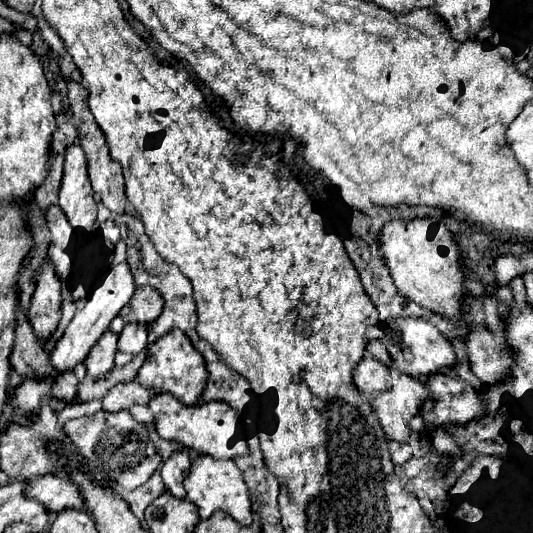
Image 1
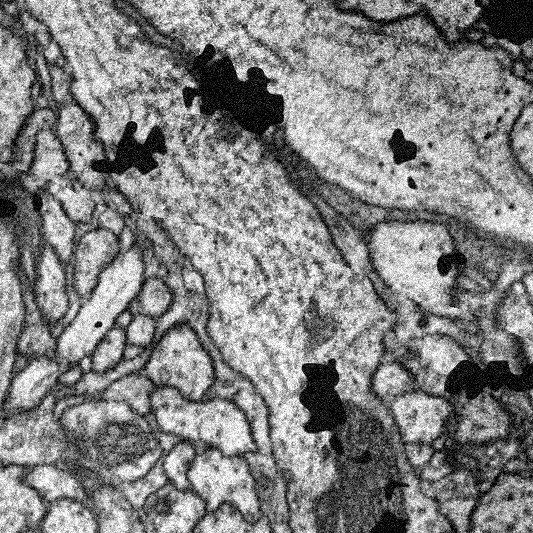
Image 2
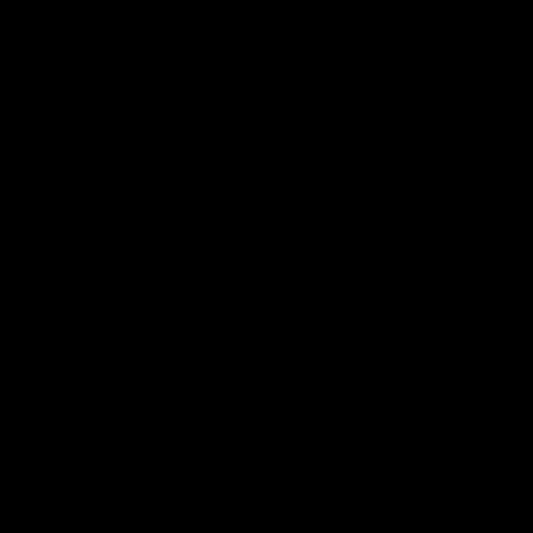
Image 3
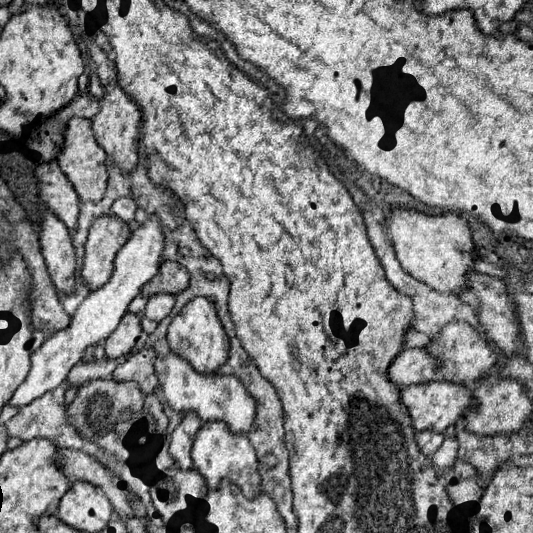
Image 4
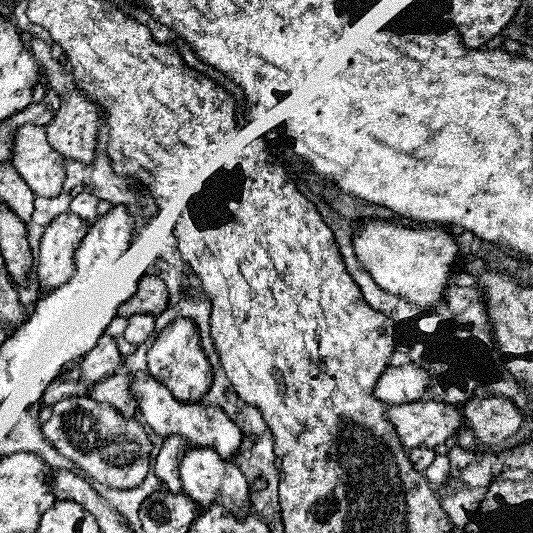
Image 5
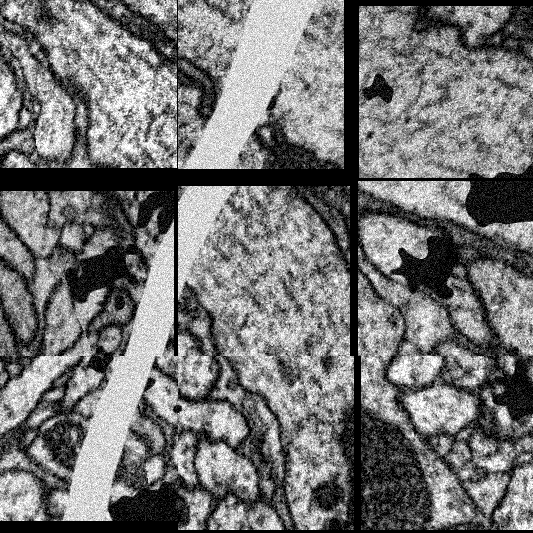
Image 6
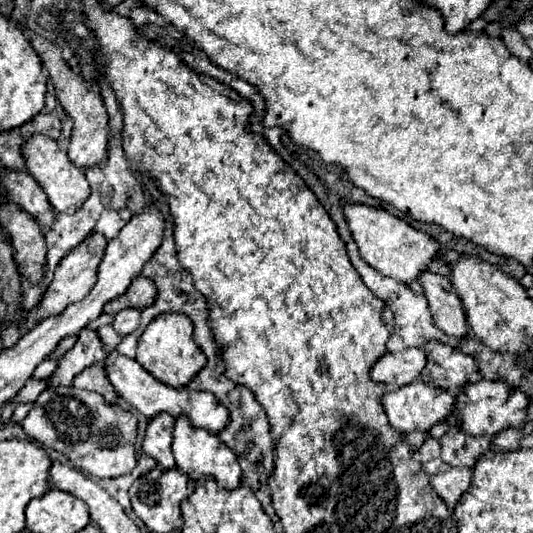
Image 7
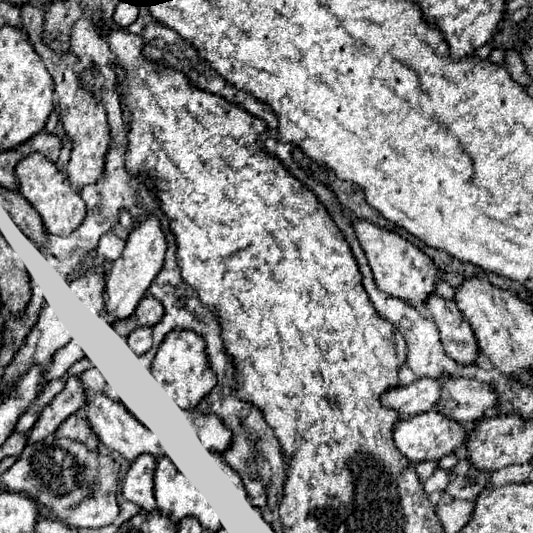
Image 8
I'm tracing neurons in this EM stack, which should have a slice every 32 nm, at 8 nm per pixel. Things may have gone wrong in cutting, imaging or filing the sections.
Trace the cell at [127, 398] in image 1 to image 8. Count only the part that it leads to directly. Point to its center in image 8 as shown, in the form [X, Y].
[74, 428]

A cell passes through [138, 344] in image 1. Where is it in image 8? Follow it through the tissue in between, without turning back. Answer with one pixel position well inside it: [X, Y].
[140, 341]

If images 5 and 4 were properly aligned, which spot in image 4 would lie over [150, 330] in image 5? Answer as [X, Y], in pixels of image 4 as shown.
[170, 306]

